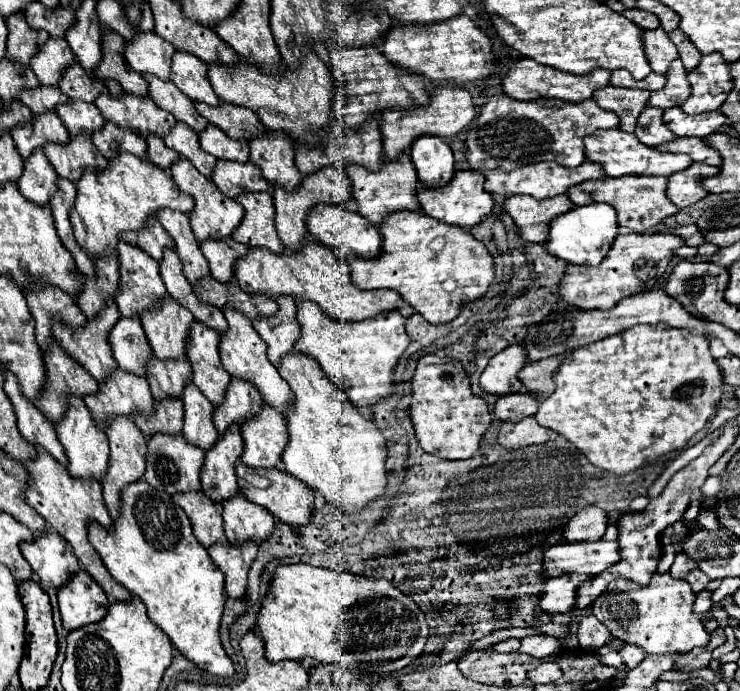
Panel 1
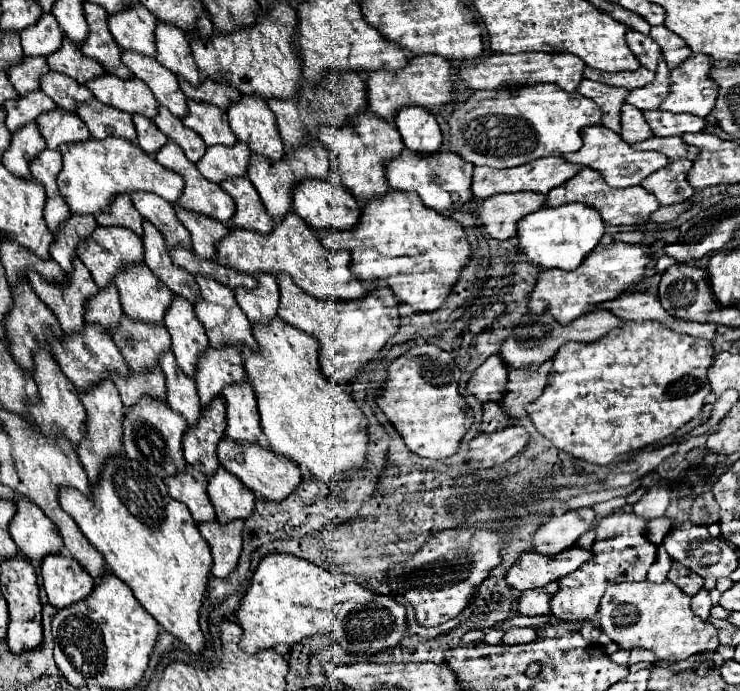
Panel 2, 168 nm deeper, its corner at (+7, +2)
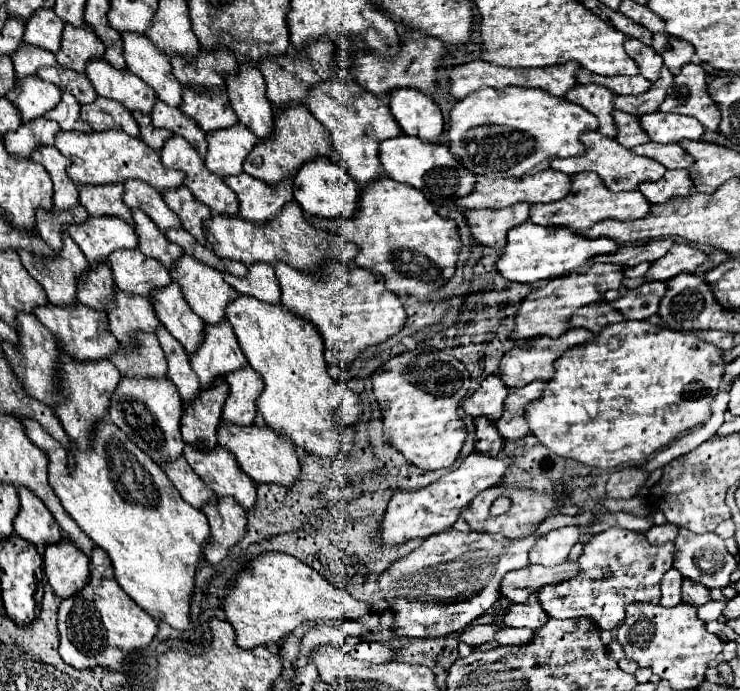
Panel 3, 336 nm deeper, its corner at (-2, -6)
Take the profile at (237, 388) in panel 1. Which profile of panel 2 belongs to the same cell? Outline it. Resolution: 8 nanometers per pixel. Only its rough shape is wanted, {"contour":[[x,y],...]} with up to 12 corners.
{"contour":[[237,349],[201,355],[195,383],[203,407],[247,381]]}

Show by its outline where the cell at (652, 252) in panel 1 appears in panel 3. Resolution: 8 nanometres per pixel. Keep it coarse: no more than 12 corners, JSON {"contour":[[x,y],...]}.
{"contour":[[608,263],[530,291],[514,341],[560,337],[576,309],[624,281]]}

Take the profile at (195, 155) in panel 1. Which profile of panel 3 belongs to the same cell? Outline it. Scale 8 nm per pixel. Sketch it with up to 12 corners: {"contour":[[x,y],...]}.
{"contour":[[156,101],[154,127],[182,135],[204,157],[206,133],[178,107]]}

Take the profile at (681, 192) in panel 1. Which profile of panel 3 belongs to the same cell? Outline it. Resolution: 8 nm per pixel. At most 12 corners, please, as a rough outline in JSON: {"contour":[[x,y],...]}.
{"contour":[[668,171],[638,191],[650,203],[692,193],[688,171]]}

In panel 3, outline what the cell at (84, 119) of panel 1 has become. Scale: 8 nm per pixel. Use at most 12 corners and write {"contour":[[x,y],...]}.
{"contour":[[62,65],[38,69],[38,75],[80,105],[98,95],[84,73]]}

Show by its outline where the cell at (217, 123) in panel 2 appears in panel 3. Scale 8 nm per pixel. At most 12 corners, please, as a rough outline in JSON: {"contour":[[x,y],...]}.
{"contour":[[184,87],[180,111],[206,133],[238,121],[226,89]]}

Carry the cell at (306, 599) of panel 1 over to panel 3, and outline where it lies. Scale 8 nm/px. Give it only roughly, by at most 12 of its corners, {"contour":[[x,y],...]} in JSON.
{"contour":[[276,551],[232,579],[222,609],[242,649],[312,619],[380,615]]}

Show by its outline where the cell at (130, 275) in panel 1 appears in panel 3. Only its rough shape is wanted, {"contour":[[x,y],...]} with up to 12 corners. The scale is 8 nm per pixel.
{"contour":[[88,217],[68,233],[92,267],[138,247],[120,217]]}

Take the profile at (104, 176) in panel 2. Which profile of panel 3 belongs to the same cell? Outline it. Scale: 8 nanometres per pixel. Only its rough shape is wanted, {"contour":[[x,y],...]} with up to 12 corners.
{"contour":[[60,131],[74,183],[180,187],[158,151],[124,131]]}

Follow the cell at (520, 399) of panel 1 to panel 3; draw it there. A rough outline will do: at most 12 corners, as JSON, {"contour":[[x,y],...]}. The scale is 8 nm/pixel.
{"contour":[[486,417],[474,419],[474,451],[494,457],[504,445]]}

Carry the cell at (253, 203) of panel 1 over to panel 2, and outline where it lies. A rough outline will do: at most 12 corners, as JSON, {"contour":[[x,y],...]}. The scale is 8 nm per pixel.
{"contour":[[247,177],[223,181],[237,205],[231,229],[261,235],[275,221],[265,213],[259,193]]}

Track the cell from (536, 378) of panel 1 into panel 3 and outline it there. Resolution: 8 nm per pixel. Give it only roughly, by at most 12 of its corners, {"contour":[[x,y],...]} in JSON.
{"contour":[[545,382],[512,389],[494,423],[504,441],[530,433],[524,407],[542,395]]}

